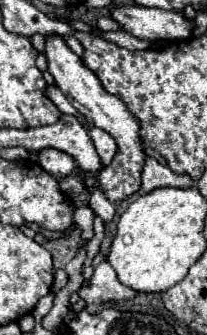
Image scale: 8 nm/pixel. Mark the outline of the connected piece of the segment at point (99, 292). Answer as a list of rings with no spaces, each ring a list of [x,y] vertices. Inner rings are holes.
[[[108,261],[100,263],[94,269],[94,275],[90,279],[90,287],[80,287],[78,295],[86,303],[106,303],[106,301],[120,301],[120,299],[130,299],[136,295],[136,291],[128,285],[122,285],[116,277],[116,271]]]

